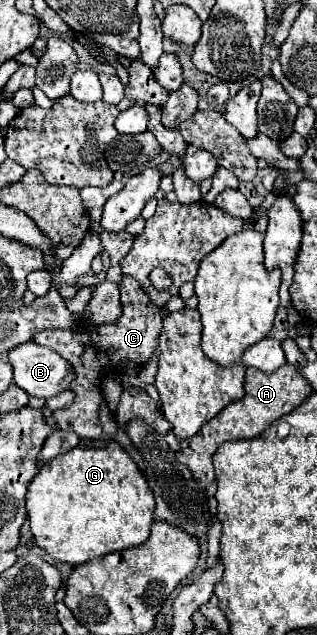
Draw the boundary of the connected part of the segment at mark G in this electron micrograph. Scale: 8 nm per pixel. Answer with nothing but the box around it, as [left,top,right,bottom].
[25,441,155,567]

